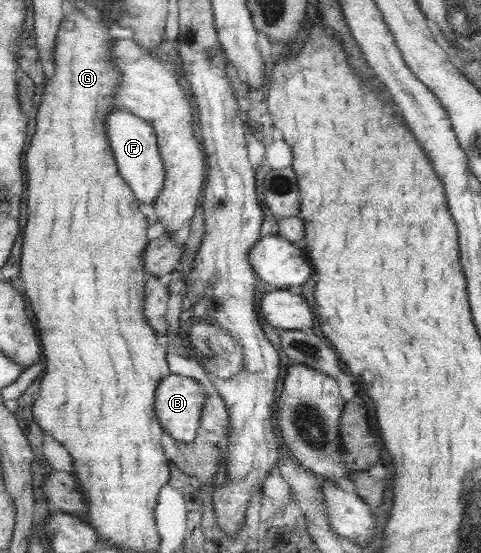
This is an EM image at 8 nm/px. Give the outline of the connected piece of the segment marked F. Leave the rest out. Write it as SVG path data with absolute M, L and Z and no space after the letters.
M114 107L104 119L104 130L106 130L108 146L112 150L112 156L121 179L128 185L137 201L152 206L160 194L165 177L156 145L157 137L154 135L152 127L143 119Z

